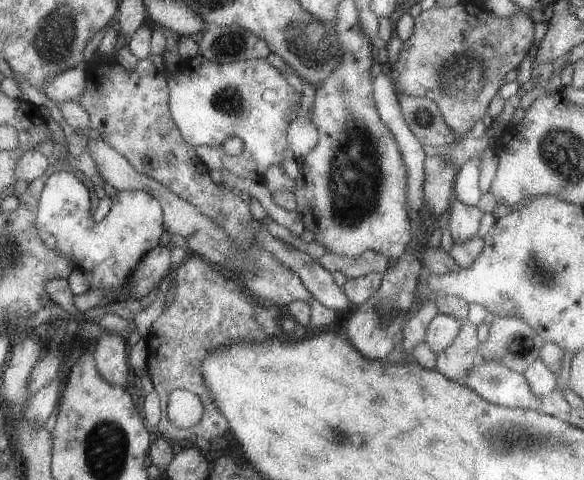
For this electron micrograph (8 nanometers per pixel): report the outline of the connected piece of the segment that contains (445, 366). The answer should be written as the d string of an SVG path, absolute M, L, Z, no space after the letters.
M464 319L464 324L454 342L437 355L435 370L448 380L462 379L468 374L469 369L478 364L480 342L476 336L476 327Z

